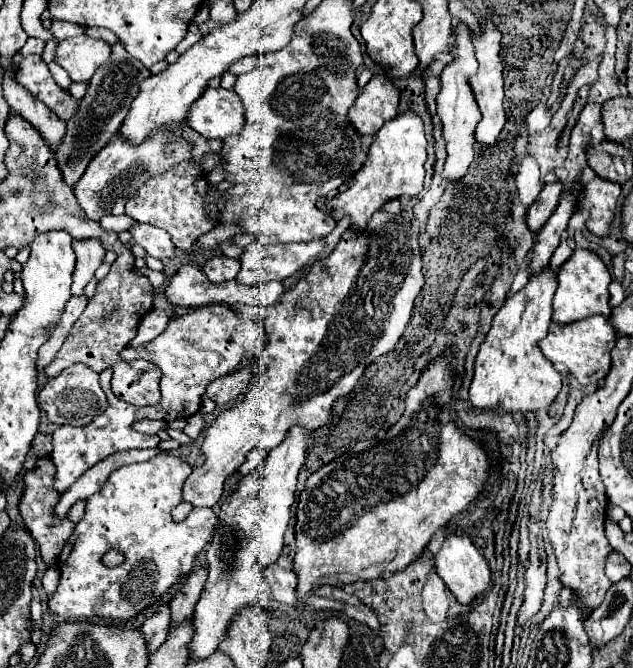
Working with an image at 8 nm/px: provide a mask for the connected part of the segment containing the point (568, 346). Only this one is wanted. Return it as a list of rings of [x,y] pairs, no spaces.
[[[591,316],[591,318],[583,318],[579,322],[571,322],[567,326],[559,326],[557,322],[551,322],[549,332],[543,340],[539,340],[539,348],[545,354],[547,360],[551,362],[561,362],[567,366],[569,374],[577,378],[577,382],[581,386],[591,384],[599,384],[611,368],[611,348],[615,346],[615,330],[611,330],[613,326],[609,324],[609,320],[605,316]]]

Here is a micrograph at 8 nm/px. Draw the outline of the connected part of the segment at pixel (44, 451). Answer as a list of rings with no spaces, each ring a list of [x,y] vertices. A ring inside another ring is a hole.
[[[37,434],[35,442],[33,442],[33,454],[35,454],[37,458],[43,458],[43,456],[49,456],[51,450],[53,450],[53,446],[51,446],[51,436],[47,436],[47,434]]]

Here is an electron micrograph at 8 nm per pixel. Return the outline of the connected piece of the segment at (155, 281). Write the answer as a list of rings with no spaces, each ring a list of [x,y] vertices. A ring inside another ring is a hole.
[[[134,267],[134,270],[137,273],[146,276],[150,280],[150,282],[154,288],[160,288],[165,283],[165,276],[161,272],[153,271],[148,267],[143,268],[143,269]]]

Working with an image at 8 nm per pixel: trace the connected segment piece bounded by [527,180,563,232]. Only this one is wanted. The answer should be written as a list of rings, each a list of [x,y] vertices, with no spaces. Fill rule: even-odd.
[[[559,180],[543,186],[541,194],[537,196],[537,200],[531,204],[527,212],[527,226],[531,232],[537,232],[543,228],[543,224],[547,222],[547,218],[553,214],[555,206],[559,204],[561,192],[563,192],[563,184]]]

